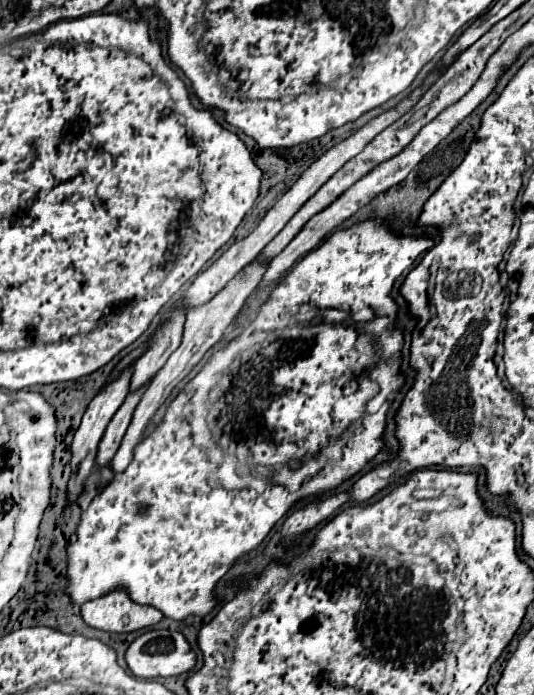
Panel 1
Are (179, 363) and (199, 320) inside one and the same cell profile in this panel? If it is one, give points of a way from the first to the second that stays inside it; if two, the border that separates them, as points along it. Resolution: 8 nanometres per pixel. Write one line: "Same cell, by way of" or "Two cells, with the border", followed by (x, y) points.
Same cell, by way of (186, 342)

